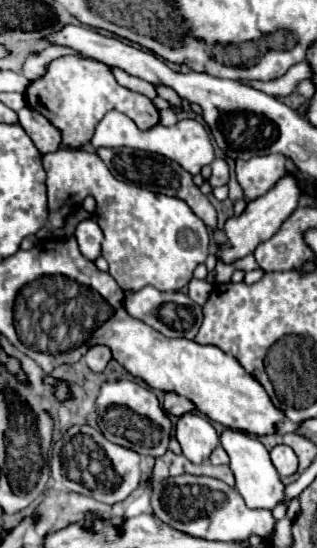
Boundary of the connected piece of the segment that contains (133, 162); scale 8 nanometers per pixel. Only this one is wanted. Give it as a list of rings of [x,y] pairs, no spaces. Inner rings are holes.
[[[98,148],[96,154],[104,160],[104,164],[108,166],[108,170],[112,172],[114,178],[118,180],[126,180],[128,184],[134,186],[144,186],[150,192],[156,194],[166,194],[166,196],[178,196],[184,202],[188,202],[188,206],[204,220],[206,226],[214,228],[214,236],[216,236],[216,244],[224,242],[224,234],[222,230],[216,230],[216,210],[214,206],[208,202],[208,198],[200,192],[200,188],[192,182],[192,176],[176,162],[160,156],[160,154],[150,154],[150,152],[142,152],[142,150],[132,150],[132,148]]]

